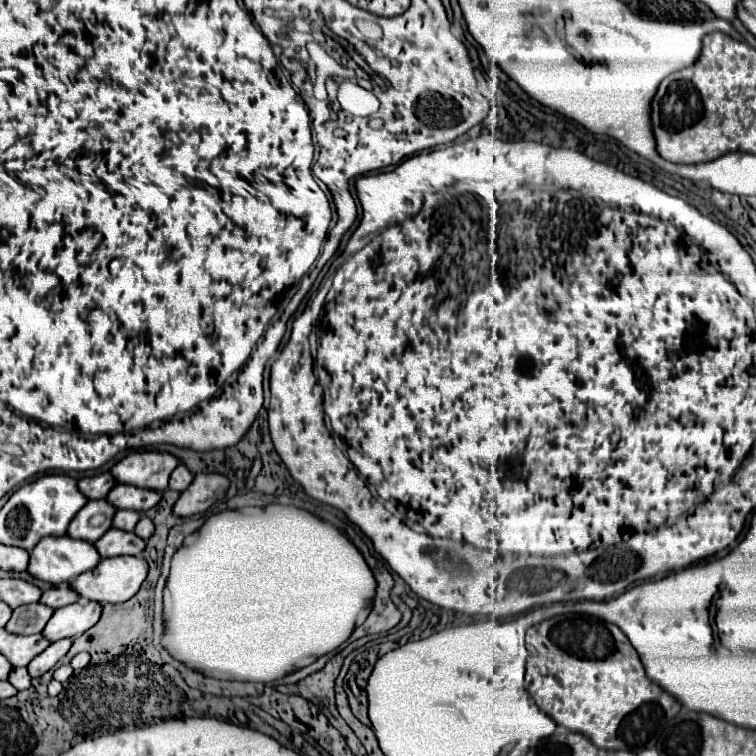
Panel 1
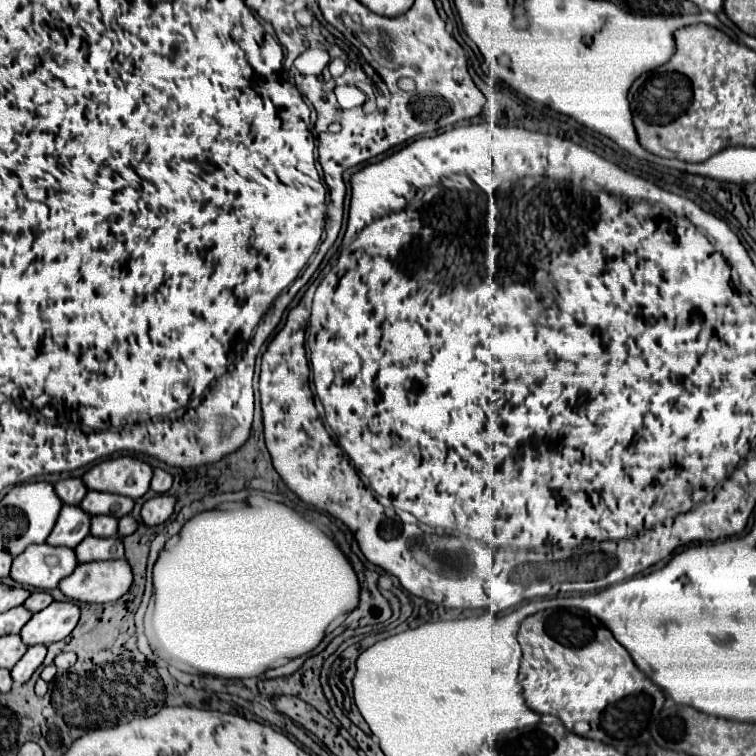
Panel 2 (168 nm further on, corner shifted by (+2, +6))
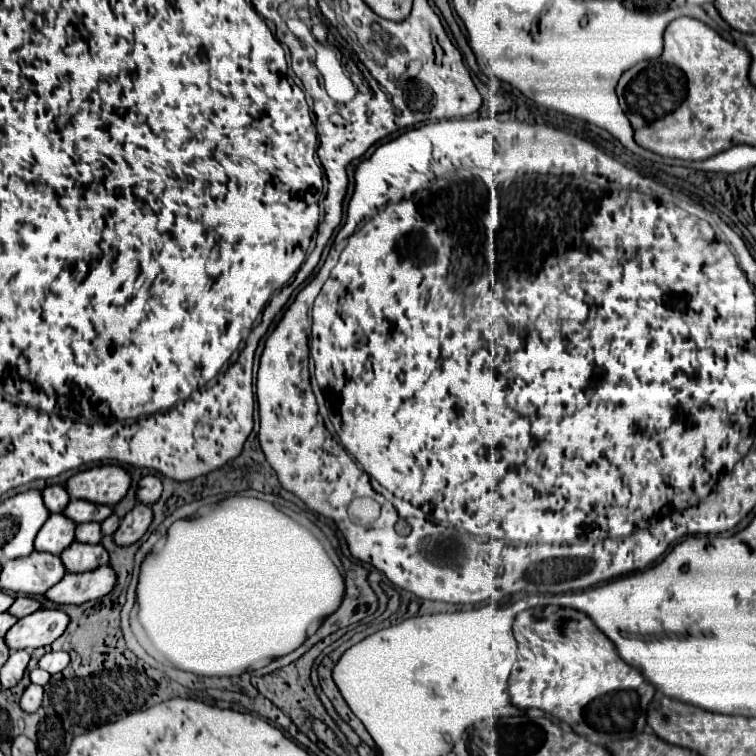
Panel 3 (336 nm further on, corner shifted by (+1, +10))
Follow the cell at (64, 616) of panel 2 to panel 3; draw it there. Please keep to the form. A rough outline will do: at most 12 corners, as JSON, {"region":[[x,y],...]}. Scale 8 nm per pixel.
{"region":[[40,609],[6,633],[12,651],[34,651],[56,641],[70,617]]}

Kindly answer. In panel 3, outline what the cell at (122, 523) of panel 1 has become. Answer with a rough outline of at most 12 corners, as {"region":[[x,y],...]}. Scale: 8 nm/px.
{"region":[[80,523],[76,541],[100,543],[100,523]]}

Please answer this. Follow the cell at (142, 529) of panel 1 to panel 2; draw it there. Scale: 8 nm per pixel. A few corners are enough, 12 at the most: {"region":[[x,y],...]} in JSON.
{"region":[[131,515],[119,519],[119,535],[131,535],[137,521]]}

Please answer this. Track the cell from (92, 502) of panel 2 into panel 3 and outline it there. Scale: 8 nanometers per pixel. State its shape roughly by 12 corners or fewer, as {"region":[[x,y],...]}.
{"region":[[70,501],[64,515],[76,523],[102,523],[110,505]]}

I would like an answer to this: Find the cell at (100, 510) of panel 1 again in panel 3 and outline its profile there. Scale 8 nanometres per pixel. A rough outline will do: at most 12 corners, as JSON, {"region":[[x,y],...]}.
{"region":[[54,513],[34,549],[60,555],[74,541],[76,523]]}

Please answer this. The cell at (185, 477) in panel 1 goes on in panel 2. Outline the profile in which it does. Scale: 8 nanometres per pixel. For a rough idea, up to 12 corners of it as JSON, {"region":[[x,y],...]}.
{"region":[[163,469],[153,471],[151,491],[163,495],[171,489],[173,477]]}

